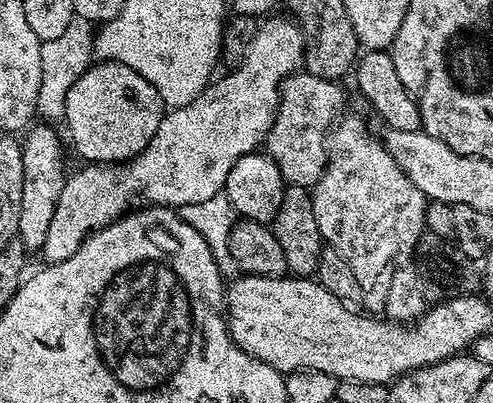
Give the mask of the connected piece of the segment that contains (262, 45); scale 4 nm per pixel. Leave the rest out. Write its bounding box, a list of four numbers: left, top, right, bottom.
[40,18,306,264]

